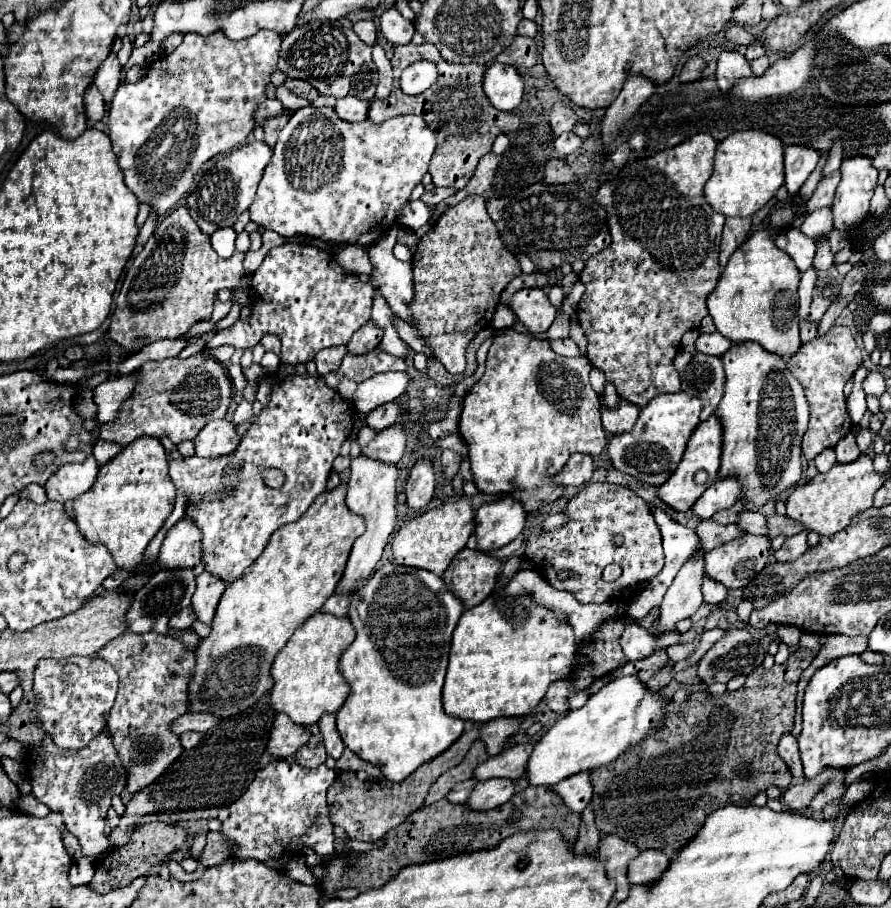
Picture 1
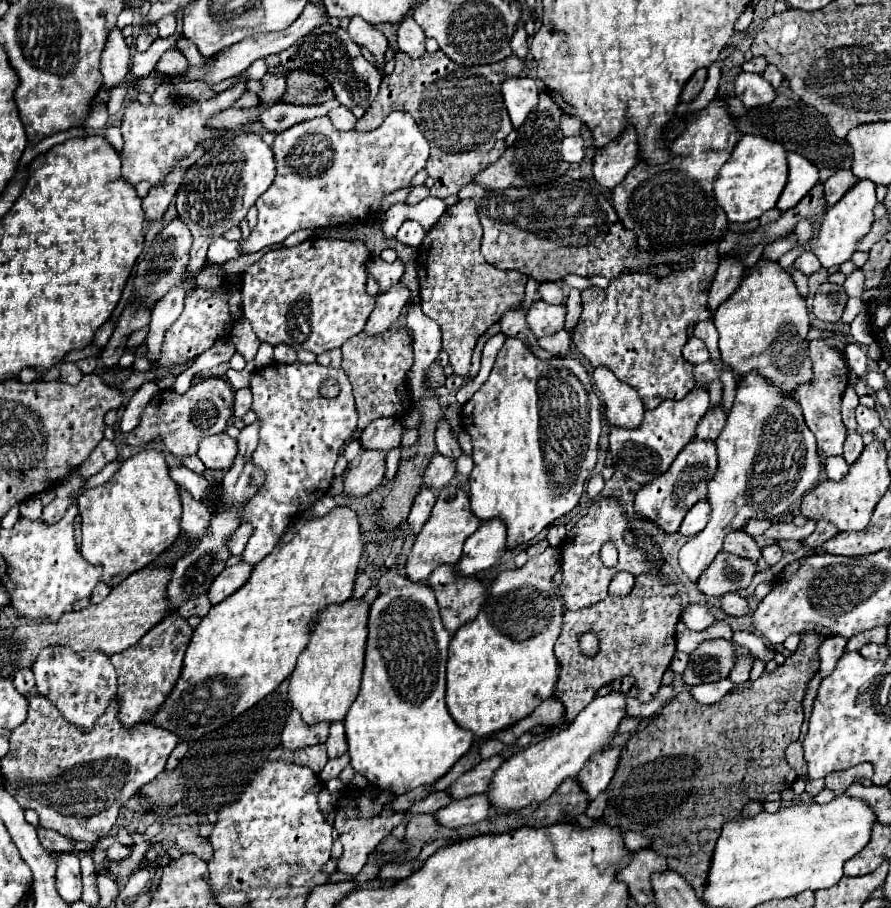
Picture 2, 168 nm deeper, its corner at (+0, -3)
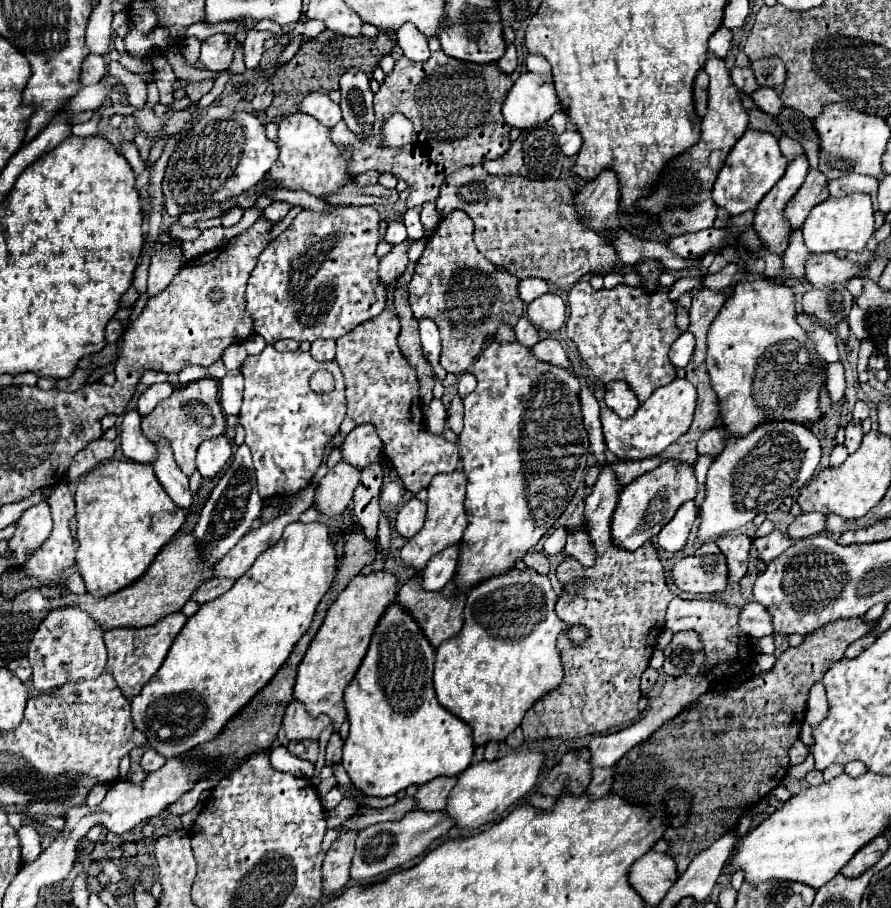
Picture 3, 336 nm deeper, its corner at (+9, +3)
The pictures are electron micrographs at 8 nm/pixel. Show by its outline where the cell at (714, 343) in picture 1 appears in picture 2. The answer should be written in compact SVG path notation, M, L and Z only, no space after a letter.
M691 337L691 339L685 343L685 347L683 347L683 357L685 357L687 361L691 361L691 363L703 363L703 361L707 361L711 355L709 355L709 351L707 351L707 347L705 347L705 343L703 343L701 339Z

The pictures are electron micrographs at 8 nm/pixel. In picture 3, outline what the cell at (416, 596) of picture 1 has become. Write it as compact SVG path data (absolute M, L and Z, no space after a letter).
M390 605L382 617L376 633L372 637L370 649L352 679L346 687L344 701L350 721L350 735L344 743L342 765L356 789L368 797L390 797L398 791L404 791L410 785L422 785L436 777L460 775L474 755L472 729L450 711L446 711L434 693L432 687L432 669L434 669L436 649L428 643L418 623L398 605Z

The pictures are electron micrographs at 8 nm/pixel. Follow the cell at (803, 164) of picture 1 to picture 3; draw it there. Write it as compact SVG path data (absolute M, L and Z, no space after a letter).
M800 155L788 163L788 169L786 169L782 181L778 181L778 185L758 203L758 207L754 211L752 227L758 235L758 239L762 241L762 245L770 253L782 255L788 247L792 227L784 217L784 209L786 209L788 201L802 187L806 175L808 175L808 161L806 161L806 155Z

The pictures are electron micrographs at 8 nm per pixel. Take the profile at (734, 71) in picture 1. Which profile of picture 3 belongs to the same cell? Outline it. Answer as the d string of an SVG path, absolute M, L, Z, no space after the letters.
M760 87L756 93L752 93L752 99L762 111L766 111L770 115L780 115L780 111L784 109L784 103L778 97L778 93L768 87Z

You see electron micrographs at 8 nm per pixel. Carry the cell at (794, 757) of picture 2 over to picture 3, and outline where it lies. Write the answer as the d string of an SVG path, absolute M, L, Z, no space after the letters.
M796 741L796 743L790 747L790 763L792 763L792 765L802 763L802 761L806 759L806 755L808 755L808 749L802 745L802 741Z

